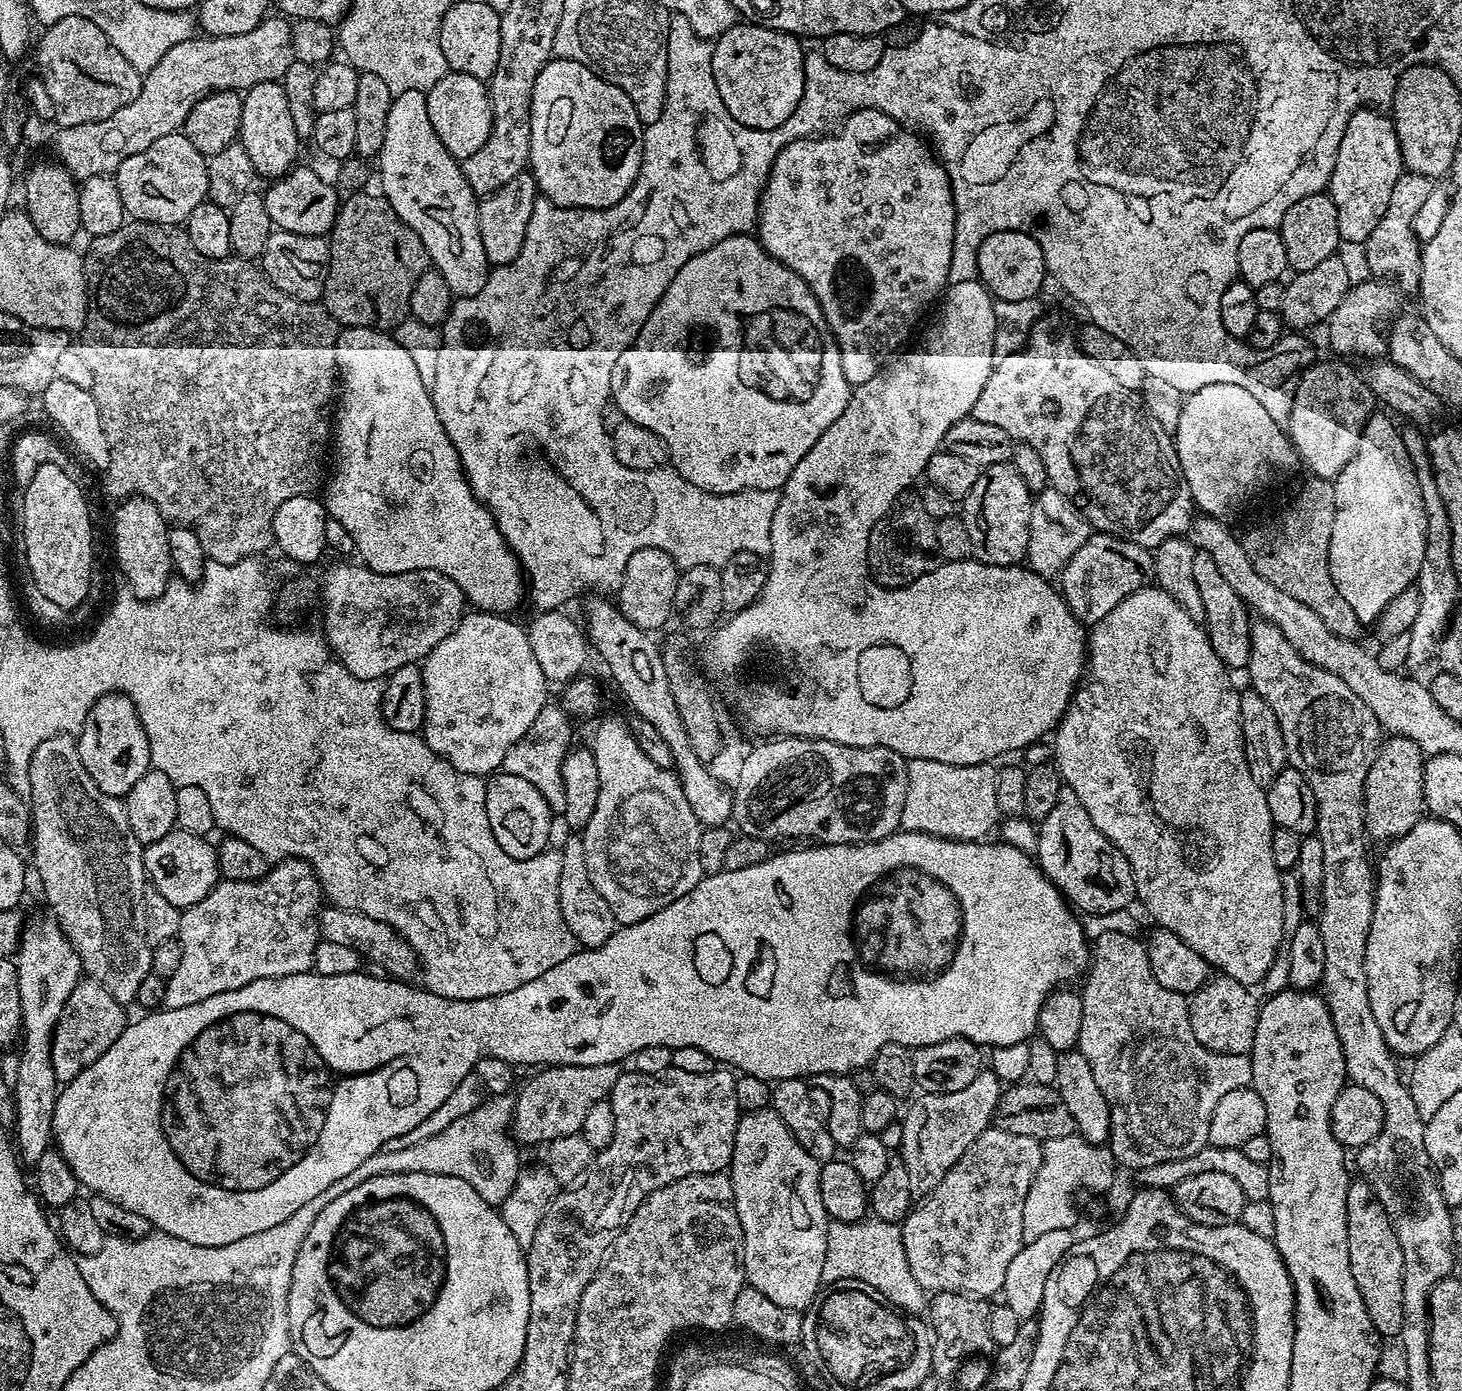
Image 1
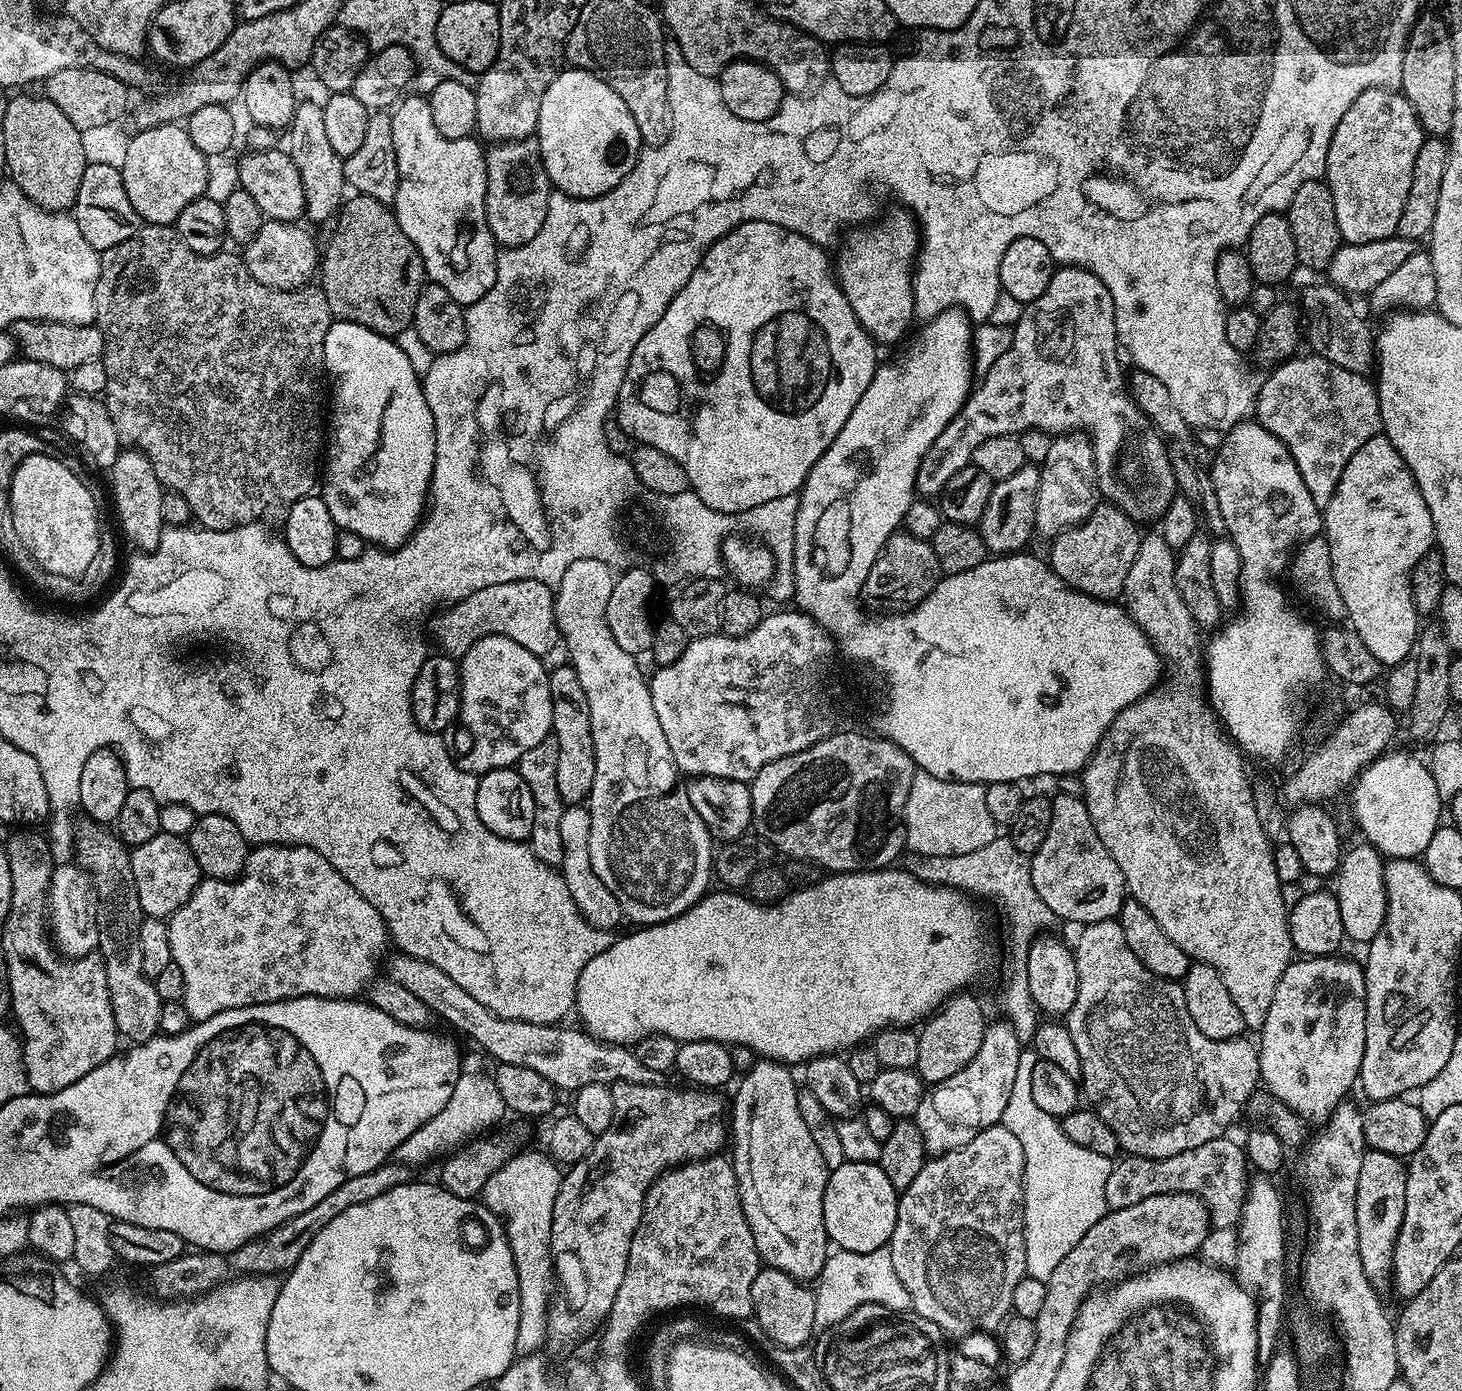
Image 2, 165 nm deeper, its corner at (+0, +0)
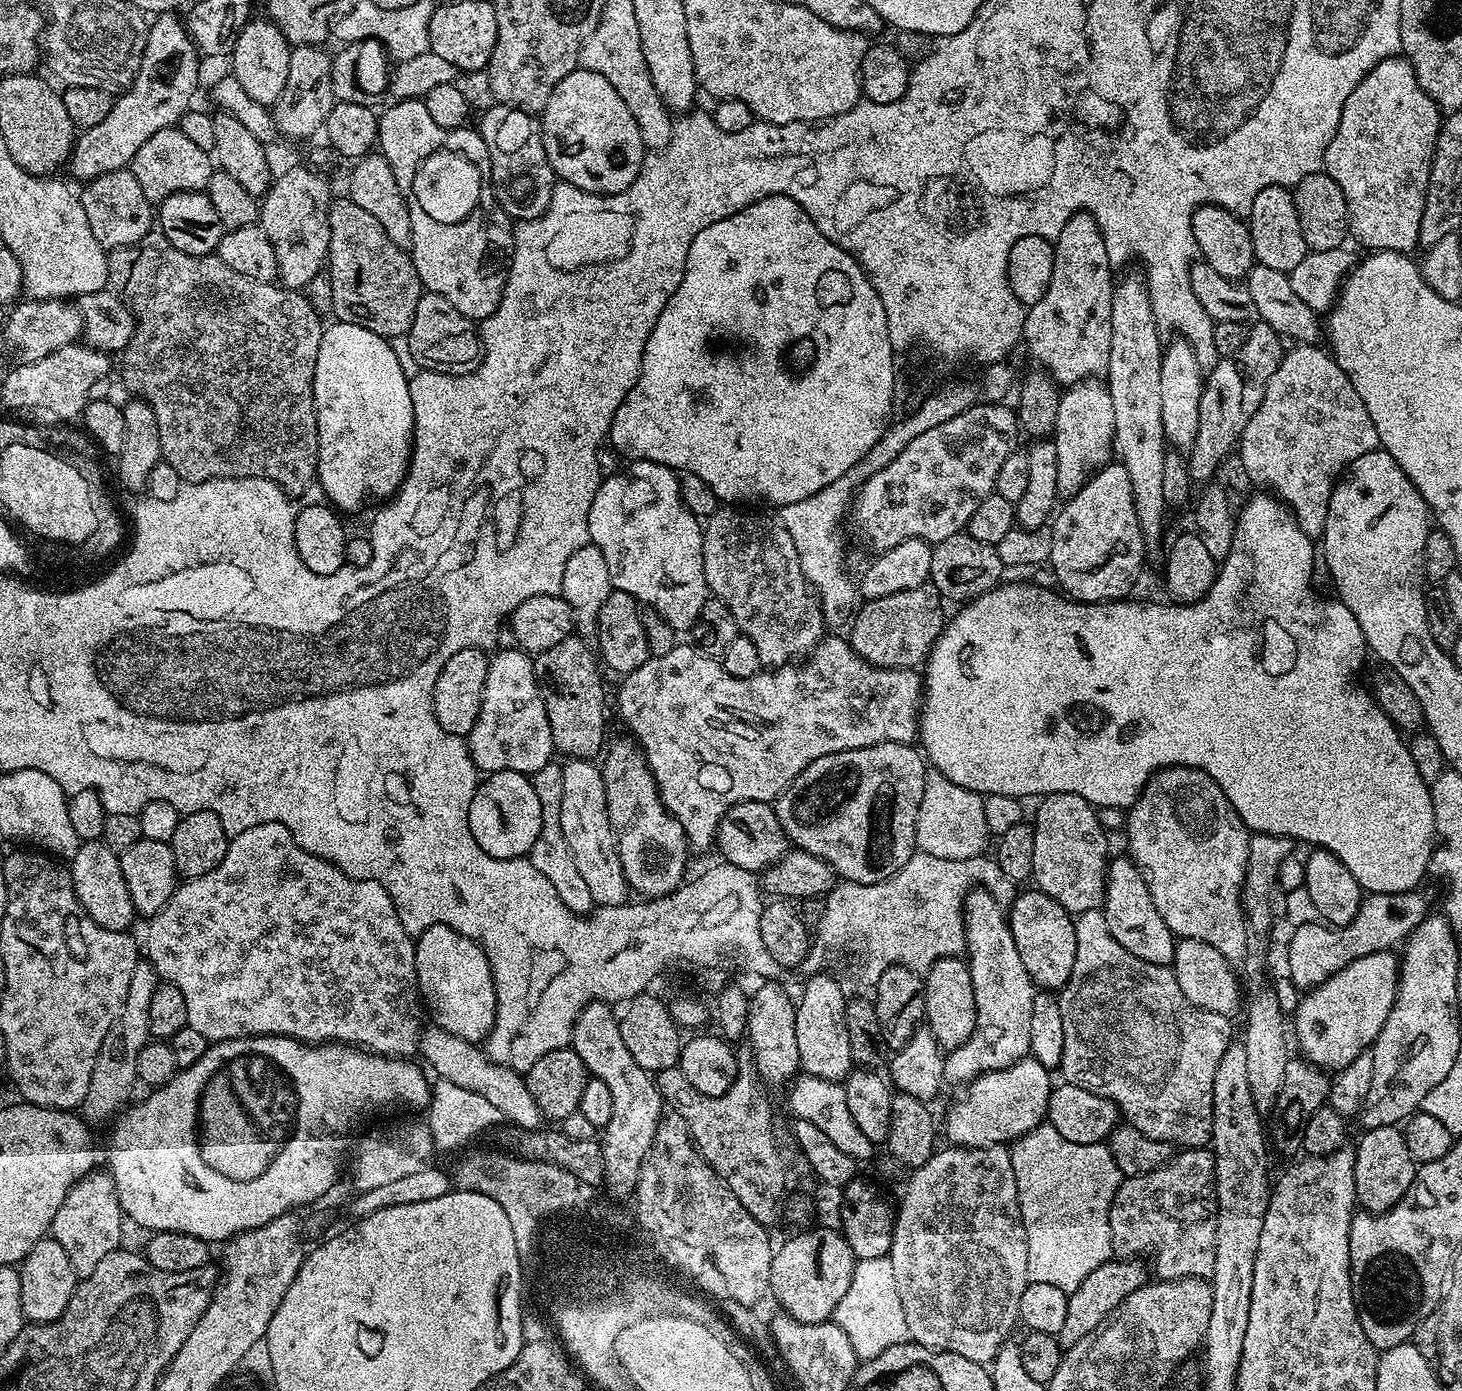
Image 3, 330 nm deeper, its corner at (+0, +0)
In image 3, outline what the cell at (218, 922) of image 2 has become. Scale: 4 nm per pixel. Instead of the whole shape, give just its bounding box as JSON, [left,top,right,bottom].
[147,822,422,1058]

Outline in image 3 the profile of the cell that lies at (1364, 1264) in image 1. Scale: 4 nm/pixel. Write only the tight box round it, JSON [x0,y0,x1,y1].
[1354,1125,1417,1214]

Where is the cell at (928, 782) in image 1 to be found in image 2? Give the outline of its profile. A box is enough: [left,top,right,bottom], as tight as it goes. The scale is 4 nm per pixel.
[904,770,998,855]

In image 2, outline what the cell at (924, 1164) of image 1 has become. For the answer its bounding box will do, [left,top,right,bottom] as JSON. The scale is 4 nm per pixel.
[914,1022,1022,1157]

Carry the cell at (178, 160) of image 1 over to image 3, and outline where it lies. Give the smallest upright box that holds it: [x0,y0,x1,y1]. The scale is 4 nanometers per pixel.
[130,126,214,202]

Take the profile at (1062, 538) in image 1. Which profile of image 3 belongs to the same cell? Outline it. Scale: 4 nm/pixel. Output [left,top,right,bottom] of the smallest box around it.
[1054,382,1114,498]

